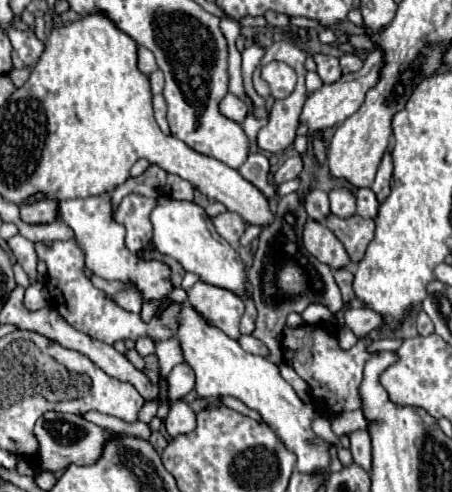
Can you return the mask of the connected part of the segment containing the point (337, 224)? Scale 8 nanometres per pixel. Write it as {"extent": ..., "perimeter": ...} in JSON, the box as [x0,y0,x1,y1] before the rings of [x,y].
{"extent":[324,215,374,269],"perimeter":[[[330,215],[324,223],[346,247],[350,261],[352,261],[350,269],[354,269],[358,261],[364,257],[368,243],[374,239],[374,221],[362,219],[358,215],[352,215],[348,219],[338,219],[336,215]]]}

